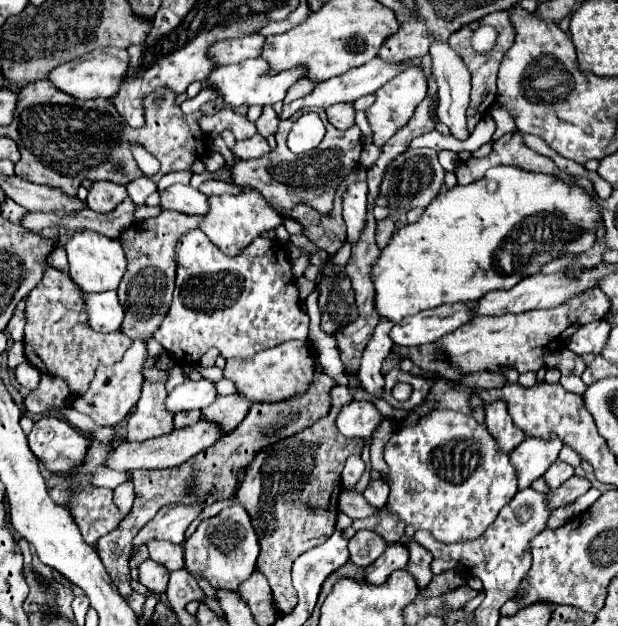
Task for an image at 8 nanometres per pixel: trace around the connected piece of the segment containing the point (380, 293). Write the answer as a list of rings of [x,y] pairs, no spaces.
[[[514,166],[490,168],[486,178],[478,182],[452,190],[444,188],[416,224],[402,226],[394,232],[390,244],[382,248],[380,258],[372,266],[372,282],[376,286],[374,308],[380,318],[396,324],[404,316],[440,304],[476,302],[492,290],[510,290],[522,278],[540,272],[542,264],[550,262],[554,252],[564,248],[582,230],[596,232],[594,222],[600,218],[600,206],[578,184],[568,186],[554,176],[524,172]]]

